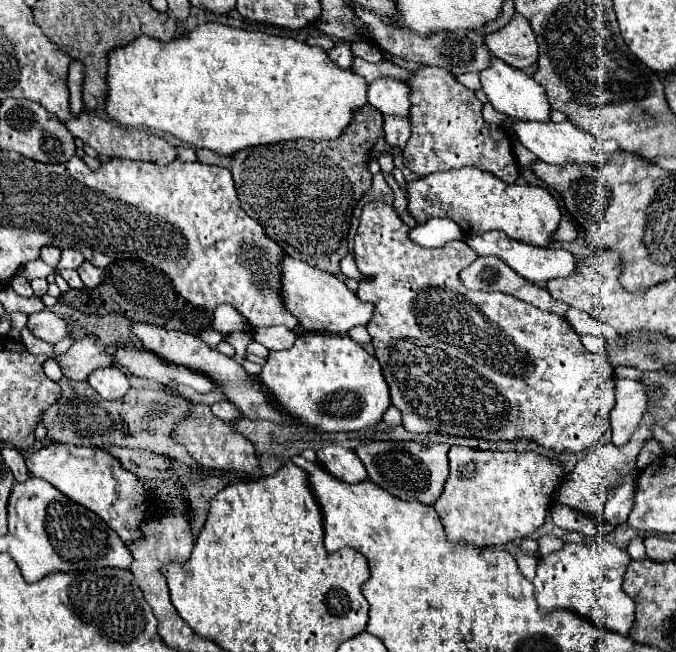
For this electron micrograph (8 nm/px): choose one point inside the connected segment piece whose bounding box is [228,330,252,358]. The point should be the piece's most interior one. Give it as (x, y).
(239, 340)

